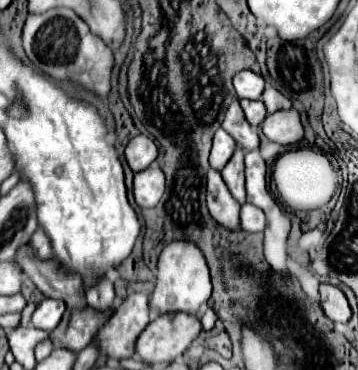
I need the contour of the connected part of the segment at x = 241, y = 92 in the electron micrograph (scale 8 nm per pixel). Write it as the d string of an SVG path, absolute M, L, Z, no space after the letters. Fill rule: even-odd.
M242 70L234 76L234 88L238 98L258 100L264 92L264 78L252 70Z

